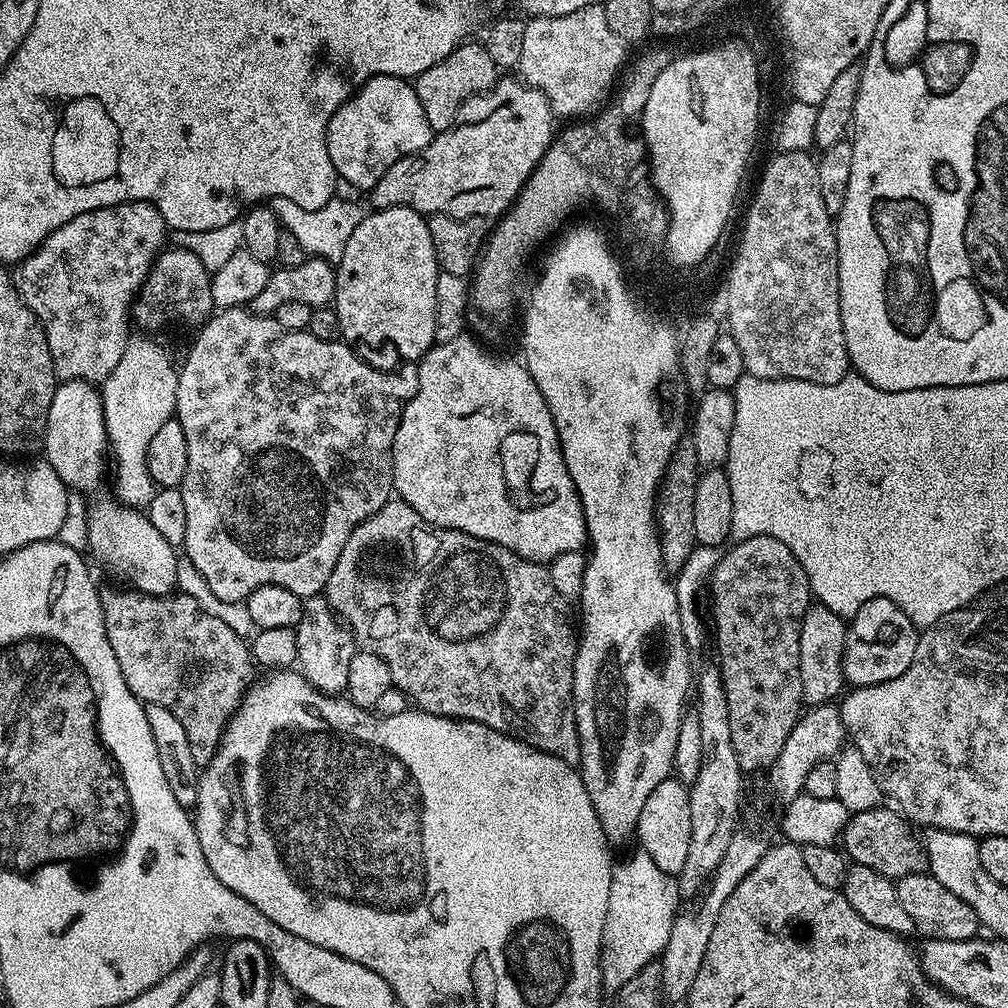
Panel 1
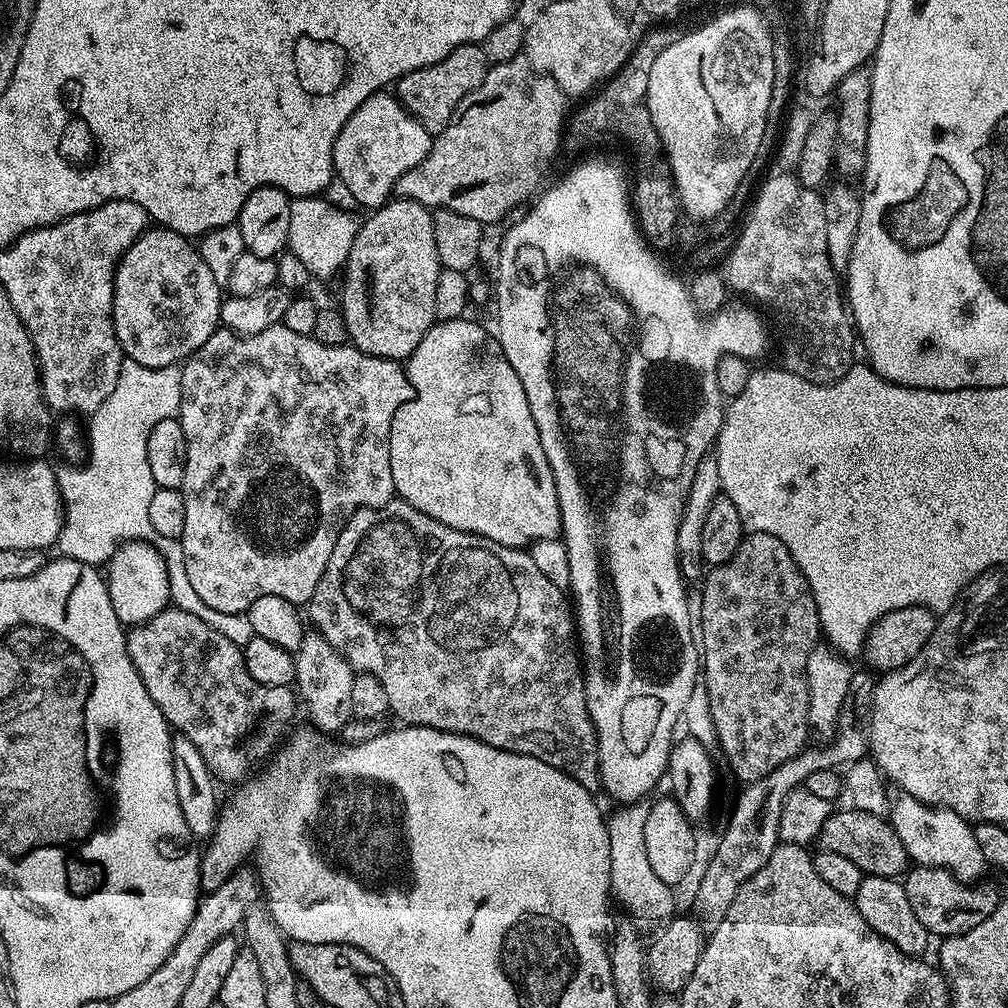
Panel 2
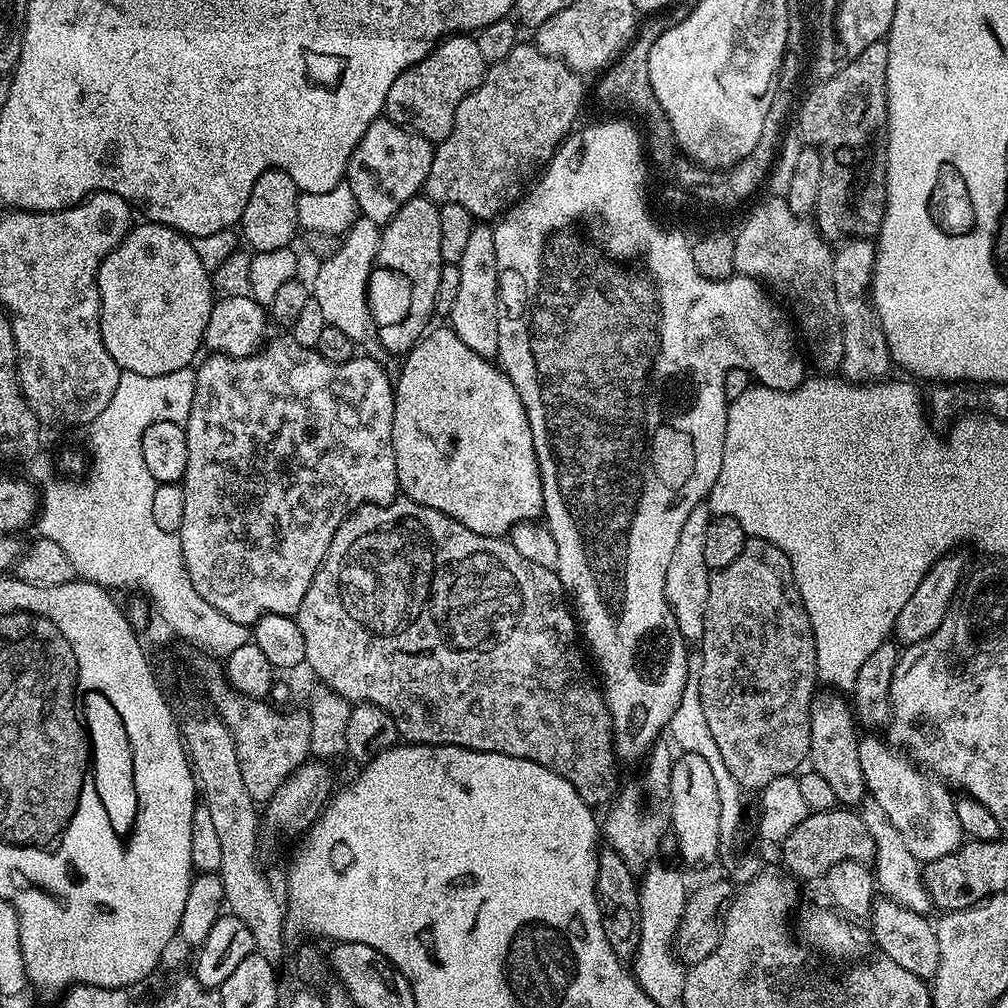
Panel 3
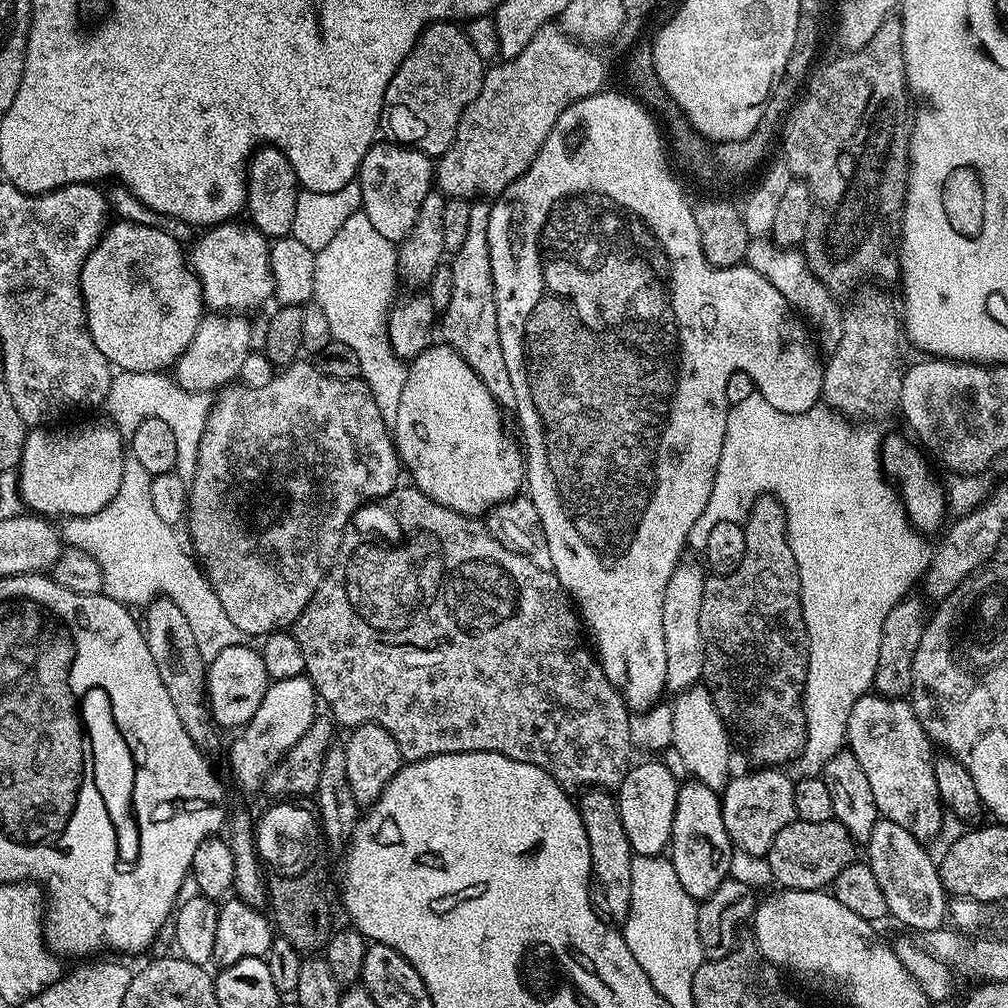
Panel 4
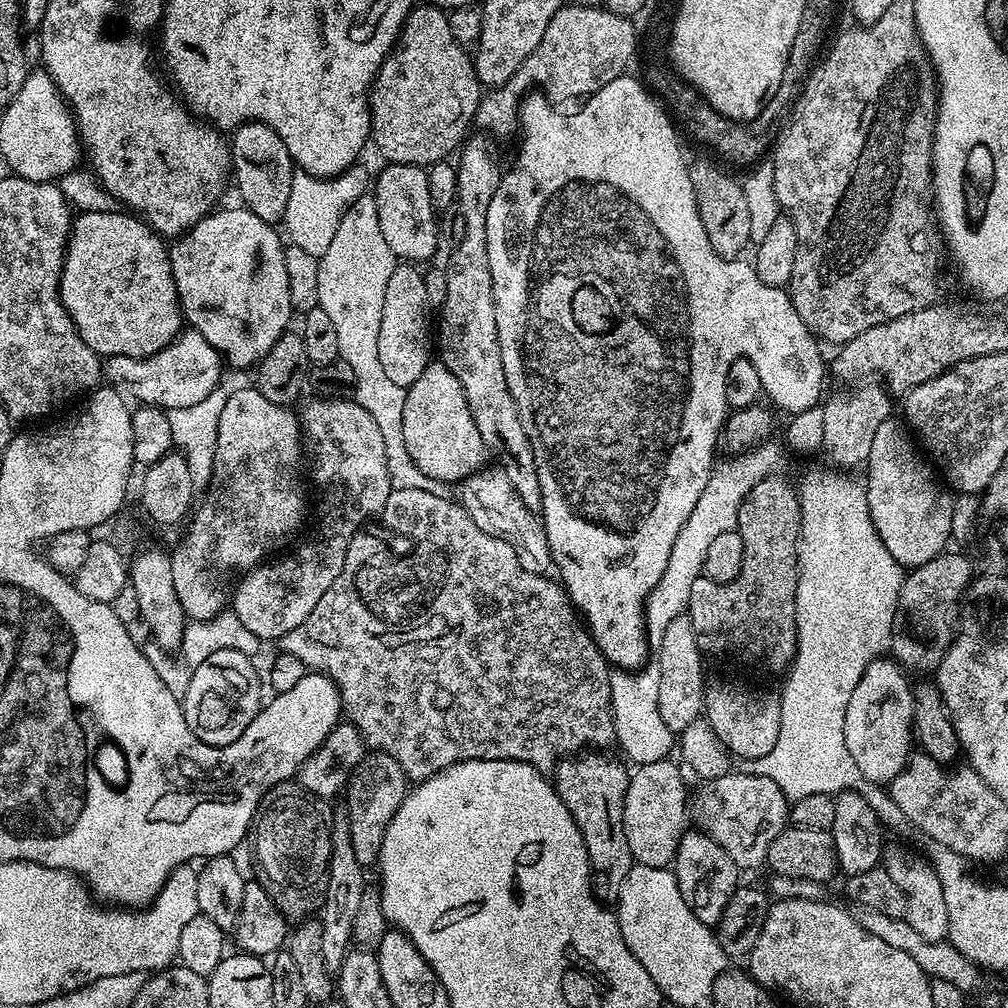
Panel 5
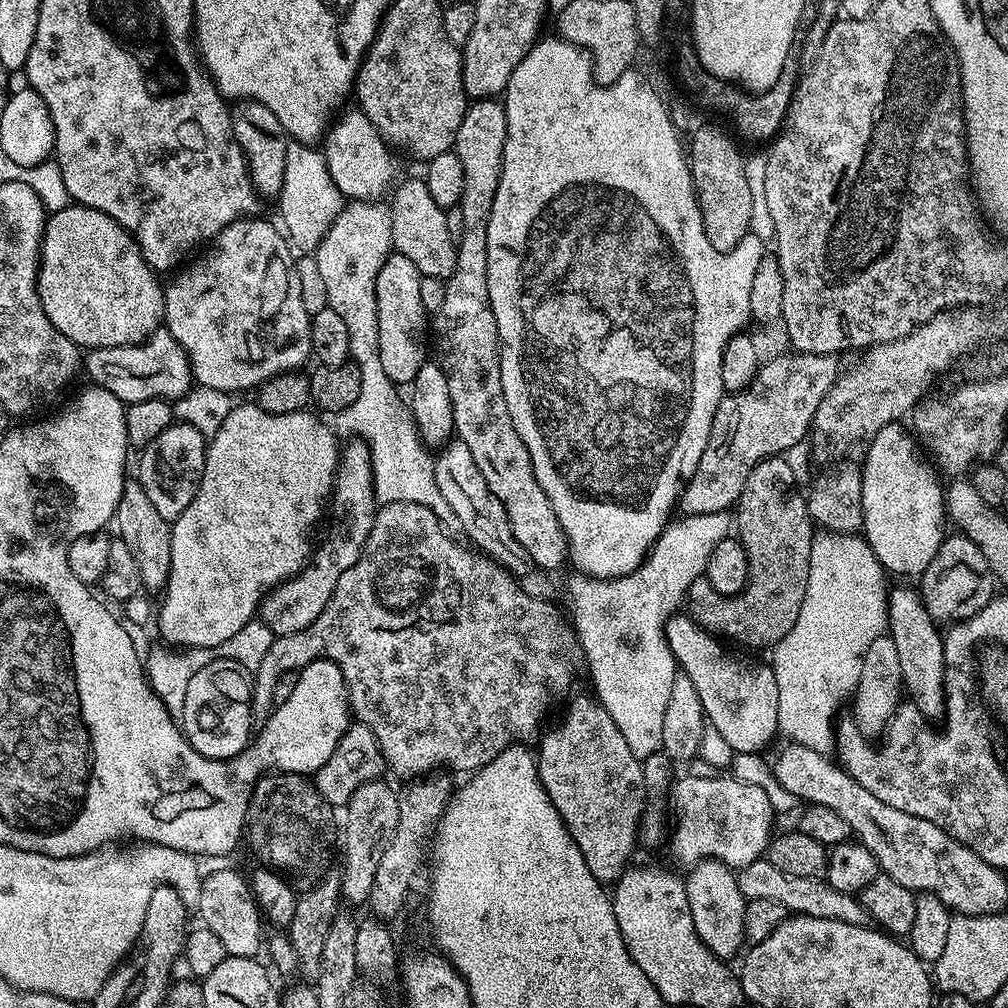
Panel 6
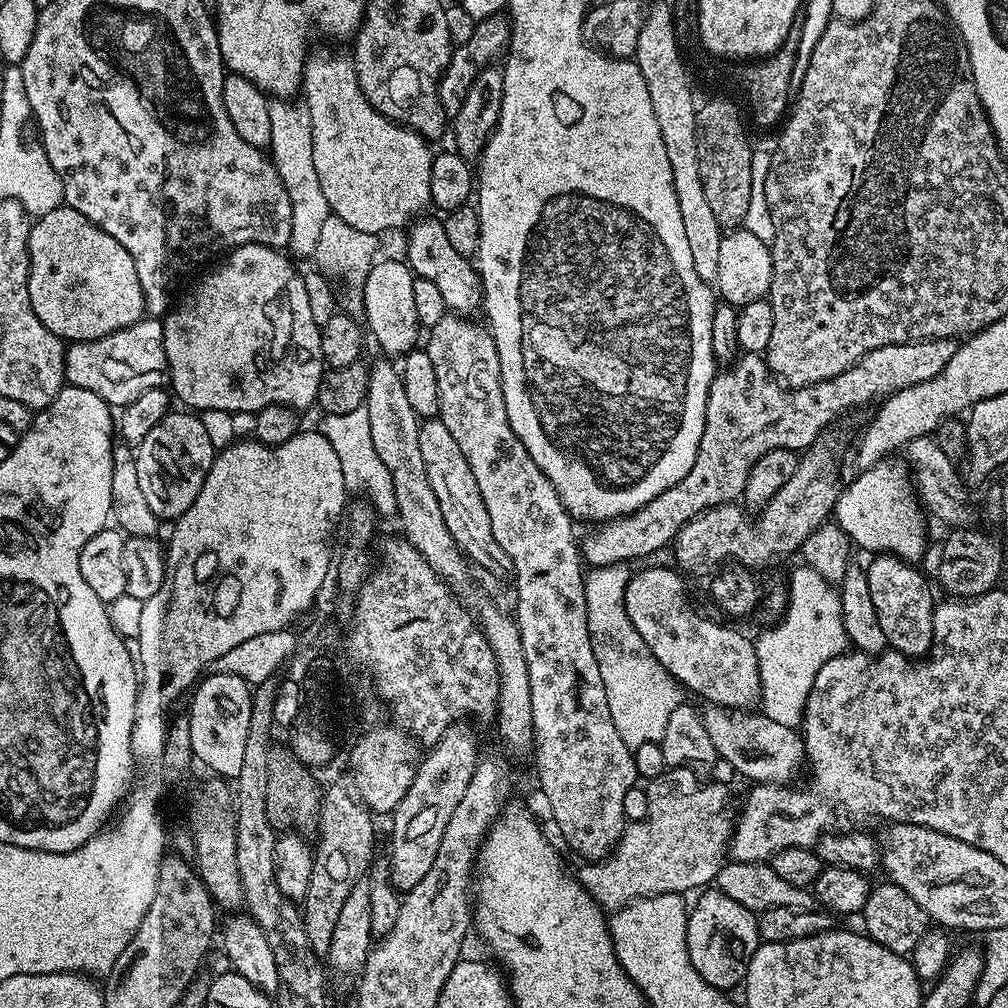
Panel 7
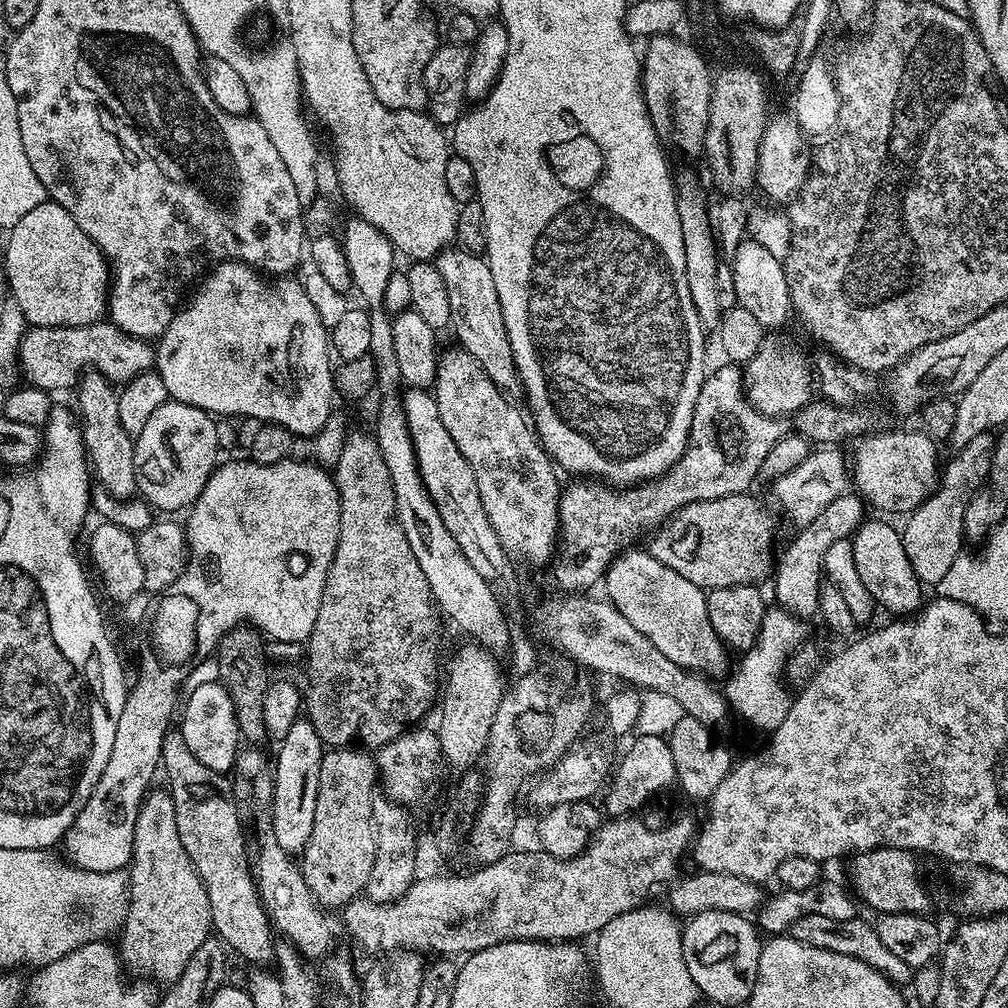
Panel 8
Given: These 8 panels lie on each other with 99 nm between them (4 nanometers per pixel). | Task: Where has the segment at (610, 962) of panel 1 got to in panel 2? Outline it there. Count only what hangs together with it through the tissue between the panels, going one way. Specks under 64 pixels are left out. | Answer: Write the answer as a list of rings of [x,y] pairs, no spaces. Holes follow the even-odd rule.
[[[642,802],[625,805],[607,817],[610,834],[611,895],[625,908],[629,917],[640,920],[664,922],[677,911],[673,889],[654,874],[646,855],[645,823],[649,807]],[[676,908],[676,909],[675,909]],[[634,916],[637,916],[634,917]],[[640,919],[640,920],[639,920]]]

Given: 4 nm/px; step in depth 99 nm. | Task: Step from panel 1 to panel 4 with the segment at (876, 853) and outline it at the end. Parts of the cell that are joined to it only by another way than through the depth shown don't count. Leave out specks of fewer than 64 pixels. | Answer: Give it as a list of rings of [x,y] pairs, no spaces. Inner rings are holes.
[[[795,819],[778,830],[778,838],[770,846],[766,859],[773,871],[774,881],[781,889],[814,890],[827,889],[857,859],[858,845],[846,826],[837,820],[826,822],[802,822]]]

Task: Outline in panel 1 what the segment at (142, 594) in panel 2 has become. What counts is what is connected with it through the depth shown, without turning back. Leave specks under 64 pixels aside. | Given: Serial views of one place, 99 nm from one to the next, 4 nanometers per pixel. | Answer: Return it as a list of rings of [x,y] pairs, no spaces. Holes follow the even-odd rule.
[[[110,498],[110,500],[94,501],[87,509],[86,516],[88,525],[87,551],[92,551],[104,563],[105,570],[114,579],[121,580],[121,582],[116,582],[127,586],[129,589],[145,592],[151,596],[166,596],[176,588],[176,575],[181,563],[176,557],[176,554],[178,556],[177,549],[162,538],[161,532],[157,531],[157,527],[153,525],[152,521],[148,520],[143,511],[137,510],[135,507],[129,507],[117,499]]]

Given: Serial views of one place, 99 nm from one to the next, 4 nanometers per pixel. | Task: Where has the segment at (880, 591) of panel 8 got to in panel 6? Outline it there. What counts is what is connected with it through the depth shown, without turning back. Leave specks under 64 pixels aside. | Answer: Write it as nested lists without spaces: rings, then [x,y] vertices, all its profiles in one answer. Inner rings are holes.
[[[893,587],[888,593],[888,630],[894,646],[898,646],[898,666],[904,679],[902,688],[911,707],[923,714],[925,721],[939,721],[944,714],[944,638],[937,623],[920,601],[915,587]]]

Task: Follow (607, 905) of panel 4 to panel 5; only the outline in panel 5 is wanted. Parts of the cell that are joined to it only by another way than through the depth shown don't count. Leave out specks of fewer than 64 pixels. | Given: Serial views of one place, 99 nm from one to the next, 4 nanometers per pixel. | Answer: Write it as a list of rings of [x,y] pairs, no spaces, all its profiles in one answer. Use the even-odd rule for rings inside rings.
[[[585,750],[560,761],[554,769],[556,793],[562,798],[566,810],[570,810],[570,818],[574,818],[582,834],[582,842],[588,851],[588,863],[596,879],[594,891],[601,902],[616,901],[620,884],[626,882],[626,874],[630,874],[634,863],[623,829],[623,803],[630,772],[608,755],[612,754]]]

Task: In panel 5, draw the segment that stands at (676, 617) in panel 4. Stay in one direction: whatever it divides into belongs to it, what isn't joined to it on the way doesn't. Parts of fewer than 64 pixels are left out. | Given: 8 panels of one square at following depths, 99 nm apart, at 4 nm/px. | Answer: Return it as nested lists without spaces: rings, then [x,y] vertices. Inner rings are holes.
[[[681,614],[678,618],[674,618],[674,622],[670,622],[670,626],[666,626],[666,634],[662,636],[658,653],[660,654],[654,661],[654,666],[660,673],[658,714],[662,714],[662,722],[666,722],[671,732],[681,734],[705,711],[704,663],[706,663],[706,657],[700,651],[698,638],[694,638],[694,630],[690,626],[687,615]]]

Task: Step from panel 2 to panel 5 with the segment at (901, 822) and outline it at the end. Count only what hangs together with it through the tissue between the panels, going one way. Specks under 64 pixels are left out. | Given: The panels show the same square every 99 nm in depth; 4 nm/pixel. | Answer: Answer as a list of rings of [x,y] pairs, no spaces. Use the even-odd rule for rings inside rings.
[[[878,658],[866,666],[850,703],[846,705],[846,750],[854,758],[854,766],[877,786],[887,786],[908,764],[914,752],[912,730],[912,689],[909,677],[892,658]]]

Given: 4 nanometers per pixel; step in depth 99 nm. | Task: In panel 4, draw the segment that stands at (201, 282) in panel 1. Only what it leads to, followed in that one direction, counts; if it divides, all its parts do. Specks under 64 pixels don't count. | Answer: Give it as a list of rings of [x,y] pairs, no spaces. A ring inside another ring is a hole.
[[[113,223],[82,266],[80,289],[94,346],[121,372],[164,372],[188,348],[204,317],[201,286],[179,242],[148,224]]]

